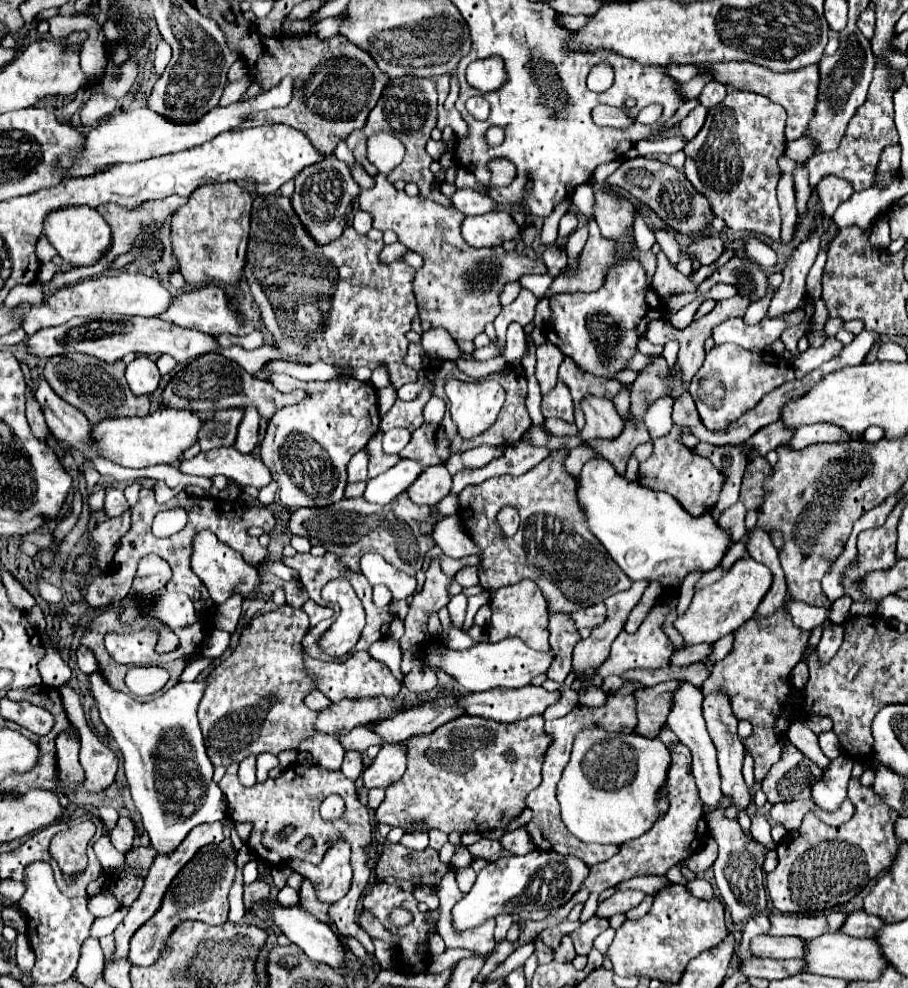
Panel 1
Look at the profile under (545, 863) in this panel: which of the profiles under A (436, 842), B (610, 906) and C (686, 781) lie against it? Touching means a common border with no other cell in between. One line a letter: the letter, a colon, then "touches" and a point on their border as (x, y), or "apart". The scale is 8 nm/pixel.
A: apart
B: apart
C: touches (587, 875)

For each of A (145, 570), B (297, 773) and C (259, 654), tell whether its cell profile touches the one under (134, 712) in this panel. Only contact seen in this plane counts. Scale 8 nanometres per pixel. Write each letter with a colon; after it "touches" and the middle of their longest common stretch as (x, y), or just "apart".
A: apart
B: touches (224, 798)
C: touches (200, 726)

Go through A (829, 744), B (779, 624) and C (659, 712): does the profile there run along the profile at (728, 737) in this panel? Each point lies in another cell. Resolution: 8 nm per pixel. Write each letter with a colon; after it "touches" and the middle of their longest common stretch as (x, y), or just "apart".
A: apart
B: touches (730, 701)
C: apart

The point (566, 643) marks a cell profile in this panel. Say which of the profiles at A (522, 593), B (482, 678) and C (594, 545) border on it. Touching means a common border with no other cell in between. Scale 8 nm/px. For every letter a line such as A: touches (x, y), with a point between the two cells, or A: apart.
A: touches (548, 632)
B: touches (551, 661)
C: touches (560, 611)

